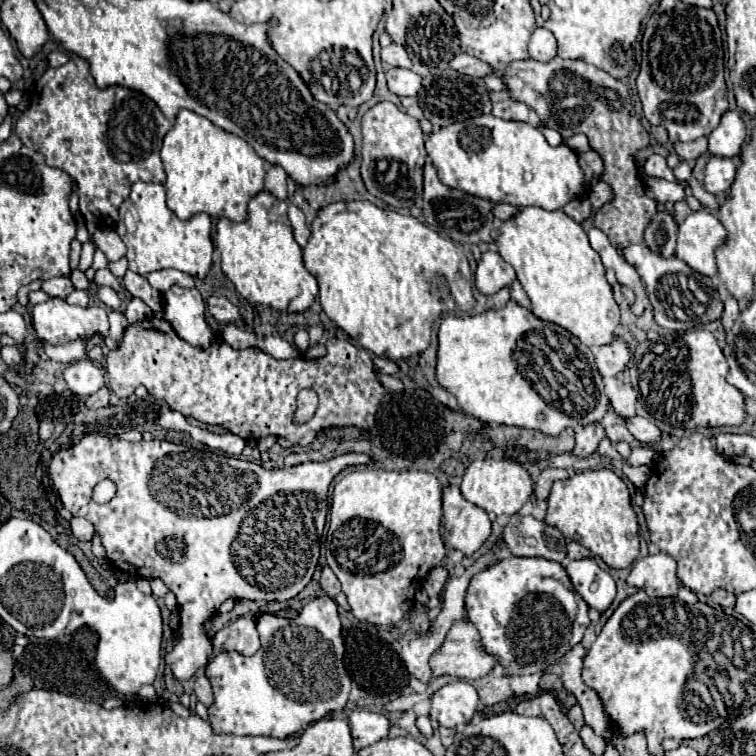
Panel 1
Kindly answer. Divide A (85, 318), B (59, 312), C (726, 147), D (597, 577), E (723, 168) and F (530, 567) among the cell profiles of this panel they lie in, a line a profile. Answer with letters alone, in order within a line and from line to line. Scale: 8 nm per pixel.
A B
C
D
E
F

